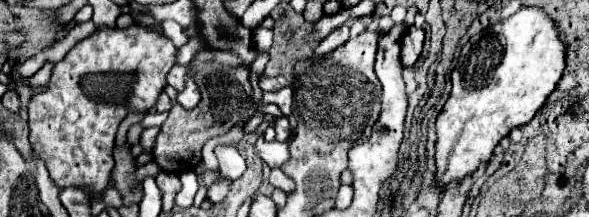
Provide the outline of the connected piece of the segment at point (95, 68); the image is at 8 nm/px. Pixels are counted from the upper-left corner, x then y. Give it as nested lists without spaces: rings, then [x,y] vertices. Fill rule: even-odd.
[[[132,24],[126,30],[96,30],[90,38],[78,42],[62,62],[58,62],[52,70],[52,78],[48,82],[48,90],[42,94],[34,94],[28,104],[28,126],[30,126],[30,144],[46,162],[50,178],[58,188],[82,188],[90,198],[108,188],[110,172],[114,168],[114,138],[118,124],[132,110],[148,112],[158,100],[158,94],[164,90],[166,74],[176,64],[176,48],[174,44],[140,24]]]

